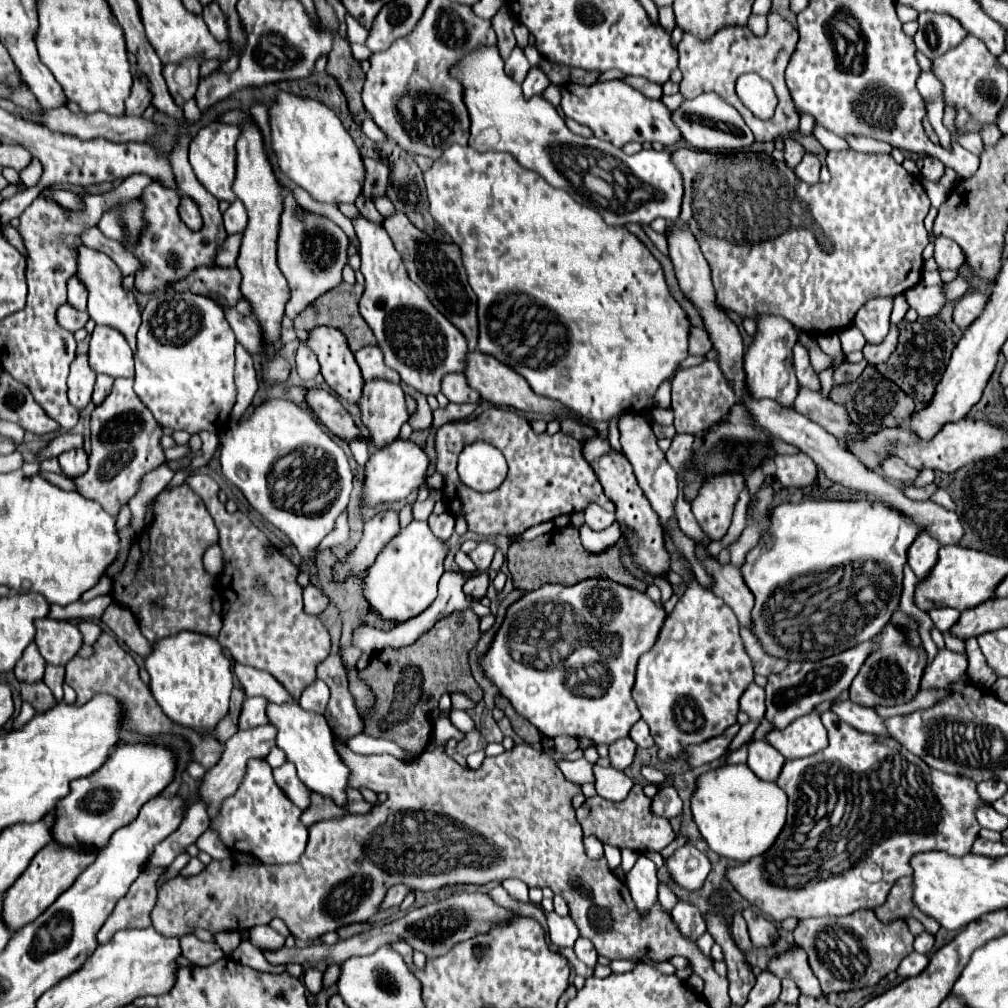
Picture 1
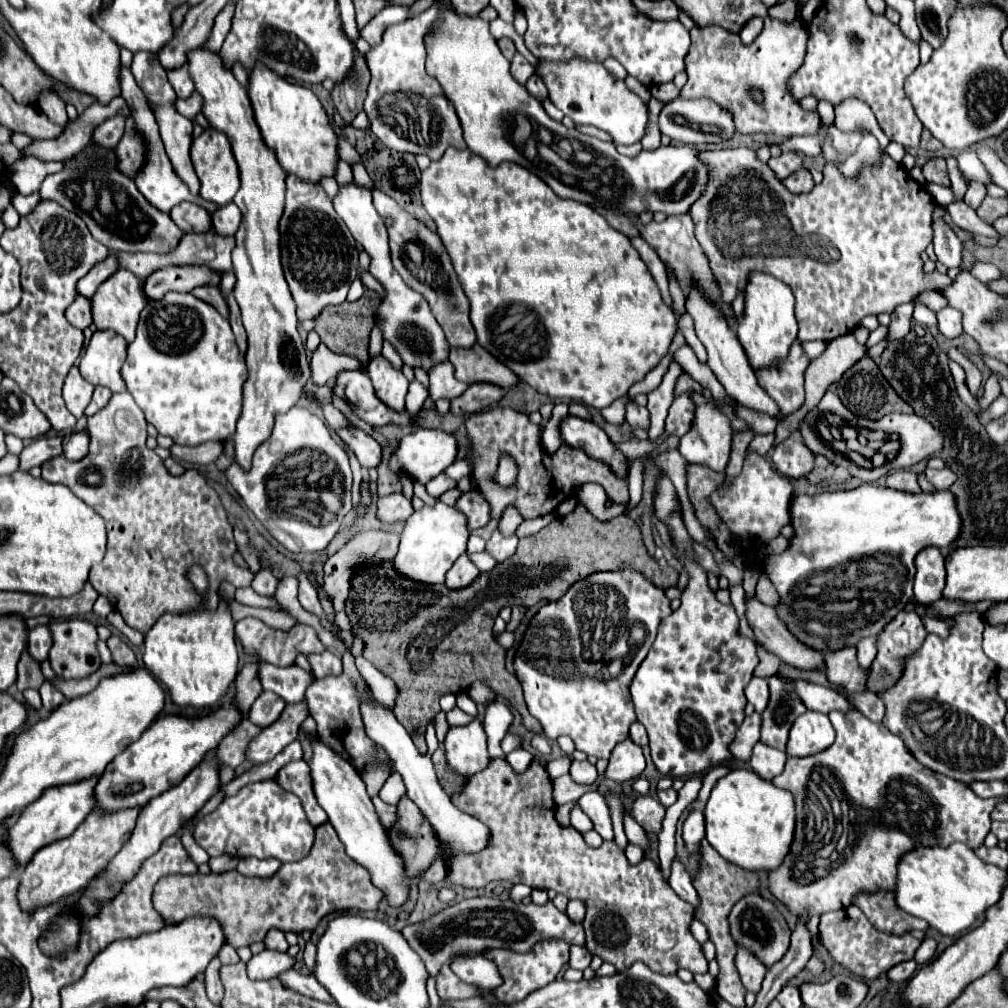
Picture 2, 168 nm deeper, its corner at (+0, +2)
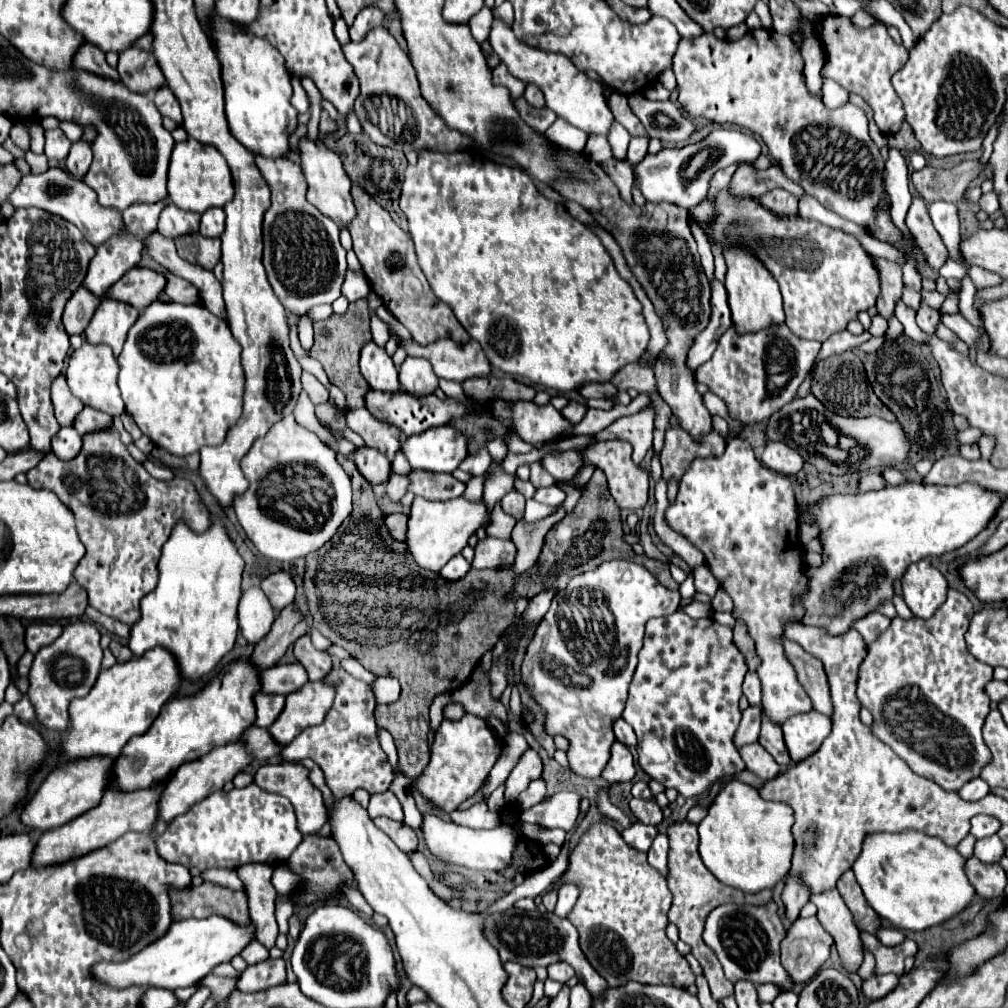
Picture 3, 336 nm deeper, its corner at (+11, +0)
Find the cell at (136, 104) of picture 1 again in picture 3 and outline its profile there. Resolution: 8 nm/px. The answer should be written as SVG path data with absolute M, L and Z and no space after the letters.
M73 143L71 151L69 151L69 157L65 161L65 167L67 171L77 177L77 179L83 179L85 173L89 171L89 165L91 165L91 149L87 143Z

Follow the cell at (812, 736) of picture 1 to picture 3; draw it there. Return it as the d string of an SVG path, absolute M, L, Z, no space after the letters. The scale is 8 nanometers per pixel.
M817 711L793 715L783 725L785 743L793 761L803 761L805 757L813 755L829 733L831 719Z

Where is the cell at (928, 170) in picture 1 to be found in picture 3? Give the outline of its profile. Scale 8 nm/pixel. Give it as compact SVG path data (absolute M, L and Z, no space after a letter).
M965 161L949 171L945 169L935 169L935 167L925 167L921 171L913 171L911 181L917 189L917 193L927 201L949 201L957 203L969 183L983 171L985 165L979 161Z

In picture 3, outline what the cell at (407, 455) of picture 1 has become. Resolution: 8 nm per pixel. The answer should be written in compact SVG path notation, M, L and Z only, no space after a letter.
M451 425L433 427L419 435L407 437L403 451L413 469L453 473L469 455L467 437Z

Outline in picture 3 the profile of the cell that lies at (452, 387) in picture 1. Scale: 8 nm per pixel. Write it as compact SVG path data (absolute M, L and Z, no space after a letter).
M407 357L399 369L399 383L403 391L423 397L437 389L437 375L433 373L429 361Z

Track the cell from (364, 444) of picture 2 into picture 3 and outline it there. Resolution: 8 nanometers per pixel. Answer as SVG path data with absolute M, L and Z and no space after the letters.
M369 447L357 449L353 461L357 463L361 475L365 475L365 479L371 481L373 485L387 483L391 477L391 461L383 453L377 453L377 449L369 449Z

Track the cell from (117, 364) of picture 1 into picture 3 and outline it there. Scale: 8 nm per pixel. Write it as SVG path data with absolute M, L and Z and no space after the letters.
M85 341L83 347L75 349L73 355L69 357L65 377L67 377L67 385L69 385L71 393L77 399L81 399L83 405L115 417L125 411L123 399L121 399L121 393L117 387L117 373L119 373L119 367L117 367L117 359L113 357L113 351L107 345L91 345Z

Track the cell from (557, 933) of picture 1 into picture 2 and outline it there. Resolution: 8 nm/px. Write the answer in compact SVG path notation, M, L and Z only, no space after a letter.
M570 901L568 903L568 909L566 909L566 915L568 915L568 919L572 919L572 921L582 921L584 919L584 903L582 901Z

